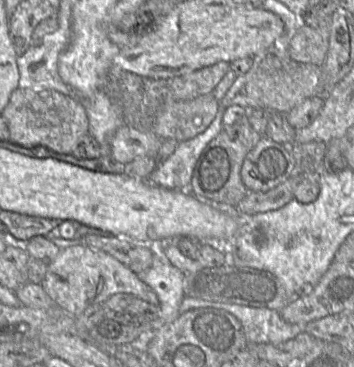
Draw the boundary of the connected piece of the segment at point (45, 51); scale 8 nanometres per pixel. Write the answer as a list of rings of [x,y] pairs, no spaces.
[[[58,29],[44,37],[40,46],[30,46],[28,50],[21,56],[17,57],[17,66],[19,70],[19,88],[33,89],[36,91],[41,90],[56,90],[62,94],[69,96],[76,96],[80,101],[84,102],[85,99],[79,96],[70,86],[65,84],[58,73],[58,58],[70,44],[71,34],[62,35],[58,34]]]

